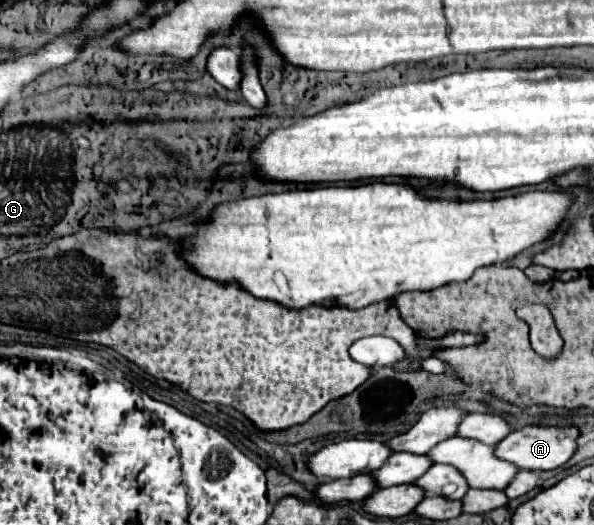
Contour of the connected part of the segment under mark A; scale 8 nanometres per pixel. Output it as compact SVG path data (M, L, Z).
M525 426L511 432L495 446L495 456L507 460L519 470L555 470L563 466L577 450L577 428L545 428L545 426Z

